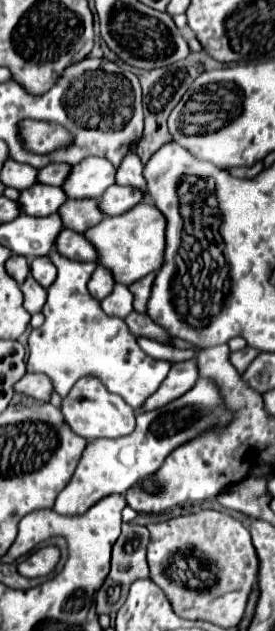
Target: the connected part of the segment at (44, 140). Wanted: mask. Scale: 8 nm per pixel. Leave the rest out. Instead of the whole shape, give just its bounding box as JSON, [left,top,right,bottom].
[19,119,73,155]

